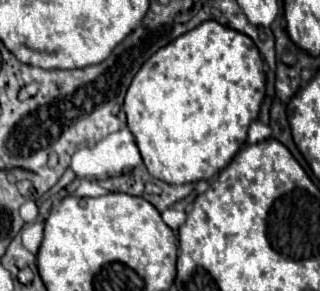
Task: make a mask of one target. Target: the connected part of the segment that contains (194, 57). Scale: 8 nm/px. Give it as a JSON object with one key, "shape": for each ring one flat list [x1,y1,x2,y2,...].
{"shape":[[215,20,201,22,197,28,159,48,135,74,127,96,127,126,135,136,137,148,149,174,167,184,211,180,223,170,247,140,249,124,259,116,265,98,263,60,253,40,241,32,221,26]]}

